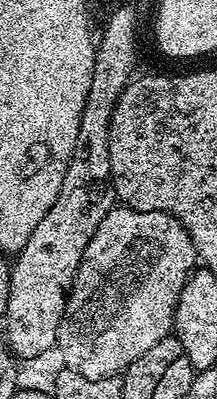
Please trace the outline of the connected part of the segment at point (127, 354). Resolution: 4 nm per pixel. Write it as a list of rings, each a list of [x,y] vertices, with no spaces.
[[[127,207],[112,208],[106,215],[106,219],[102,219],[94,239],[90,239],[90,243],[85,247],[84,257],[76,269],[76,276],[72,278],[72,291],[68,294],[64,318],[60,321],[56,336],[58,353],[60,349],[61,355],[64,356],[63,364],[76,373],[81,373],[83,377],[110,377],[127,369],[143,353],[150,351],[150,347],[154,347],[154,343],[158,343],[163,337],[169,336],[173,332],[176,301],[180,297],[182,287],[188,282],[188,275],[193,272],[197,261],[196,249],[188,237],[188,230],[180,222],[175,221],[173,217],[168,216],[167,213],[139,213]]]

